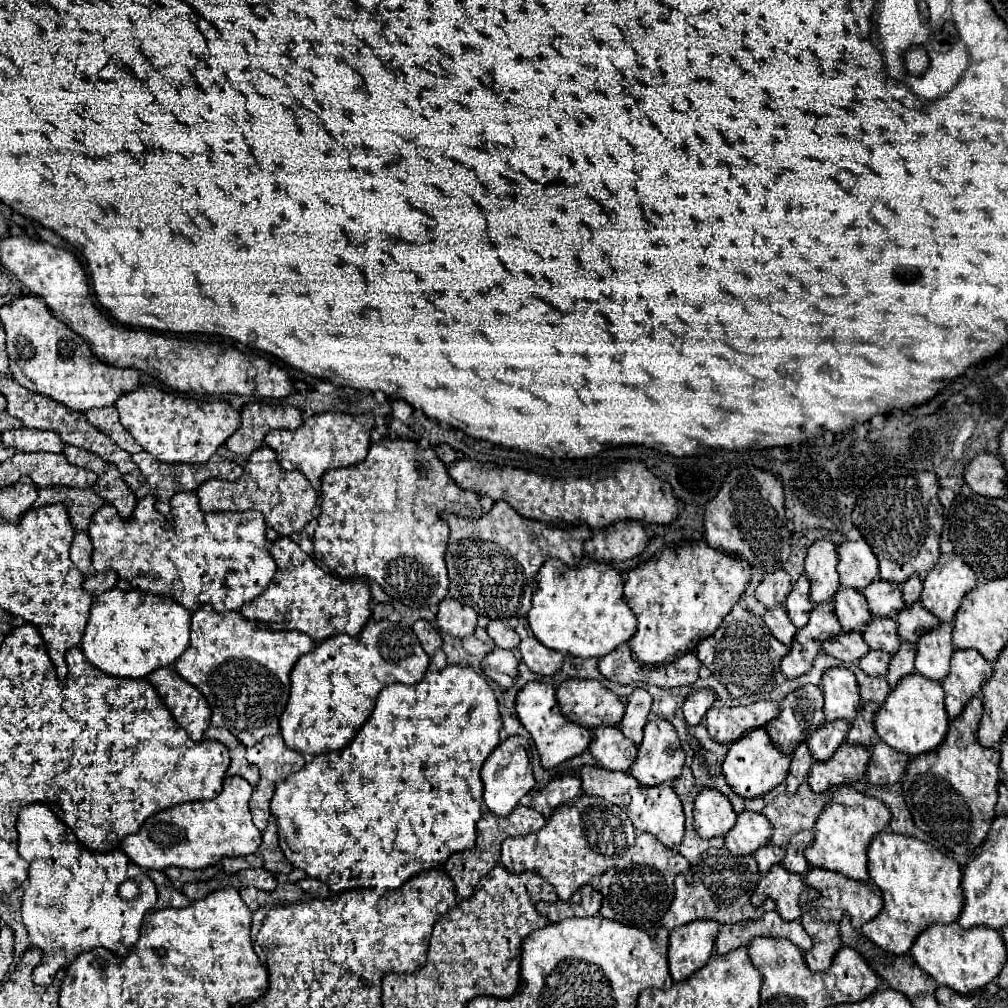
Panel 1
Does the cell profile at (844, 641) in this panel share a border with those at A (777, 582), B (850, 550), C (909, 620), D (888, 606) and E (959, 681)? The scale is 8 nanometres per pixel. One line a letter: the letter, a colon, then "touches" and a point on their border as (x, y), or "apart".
A: apart
B: apart
C: apart
D: apart
E: apart

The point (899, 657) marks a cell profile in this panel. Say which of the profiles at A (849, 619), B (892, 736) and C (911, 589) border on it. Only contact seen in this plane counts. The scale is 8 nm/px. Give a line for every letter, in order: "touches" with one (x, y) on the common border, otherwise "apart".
A: apart
B: touches (902, 678)
C: apart

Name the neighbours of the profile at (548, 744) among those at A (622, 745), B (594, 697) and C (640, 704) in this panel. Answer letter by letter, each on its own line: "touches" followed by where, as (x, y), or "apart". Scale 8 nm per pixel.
A: touches (591, 738)
B: touches (565, 715)
C: apart

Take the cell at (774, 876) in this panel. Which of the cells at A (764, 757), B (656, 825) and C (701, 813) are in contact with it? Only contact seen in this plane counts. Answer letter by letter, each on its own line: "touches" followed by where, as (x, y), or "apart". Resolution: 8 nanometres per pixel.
A: apart
B: apart
C: apart

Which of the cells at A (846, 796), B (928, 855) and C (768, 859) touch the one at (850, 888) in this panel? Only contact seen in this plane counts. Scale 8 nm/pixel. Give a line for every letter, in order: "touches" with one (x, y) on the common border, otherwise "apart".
A: touches (840, 873)
B: touches (882, 903)
C: apart

